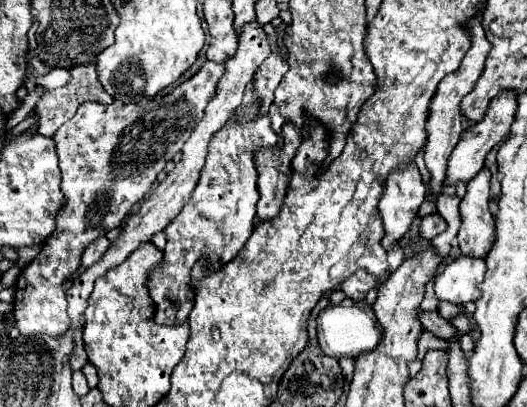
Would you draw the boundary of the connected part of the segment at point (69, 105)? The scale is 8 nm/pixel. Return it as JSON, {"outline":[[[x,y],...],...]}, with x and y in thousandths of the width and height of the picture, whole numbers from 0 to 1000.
{"outline":[[[175,157],[163,162],[144,162],[133,172],[137,197],[121,216],[95,221],[87,226],[72,256],[68,256],[68,280],[76,290],[72,324],[80,334],[99,339],[106,319],[129,300],[144,265],[159,251],[190,251],[190,256],[209,256],[216,241],[190,211],[182,167]]]}

